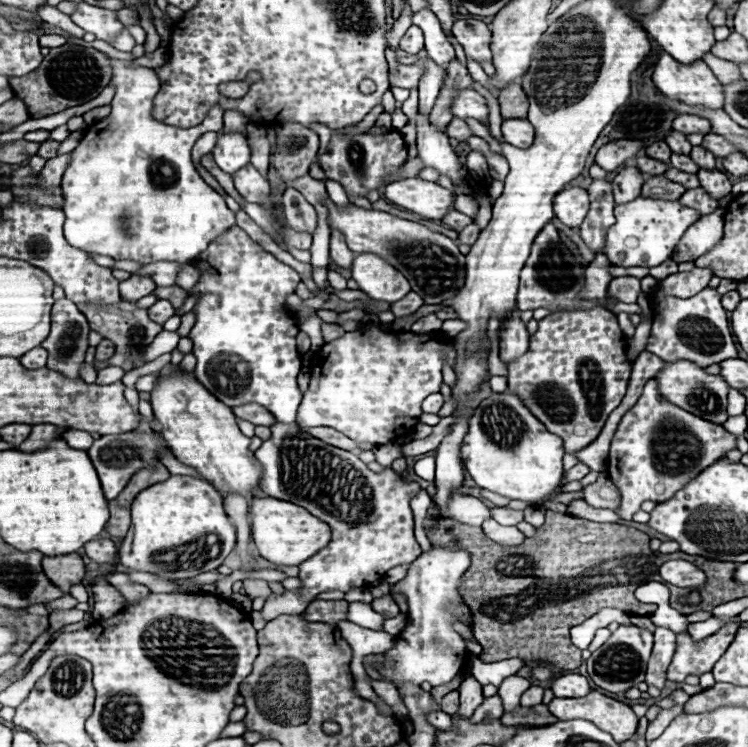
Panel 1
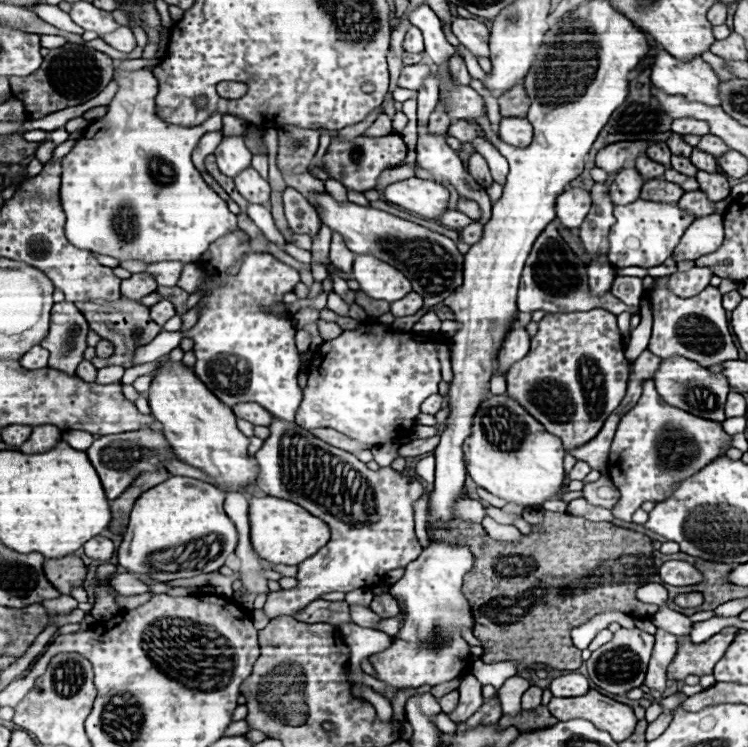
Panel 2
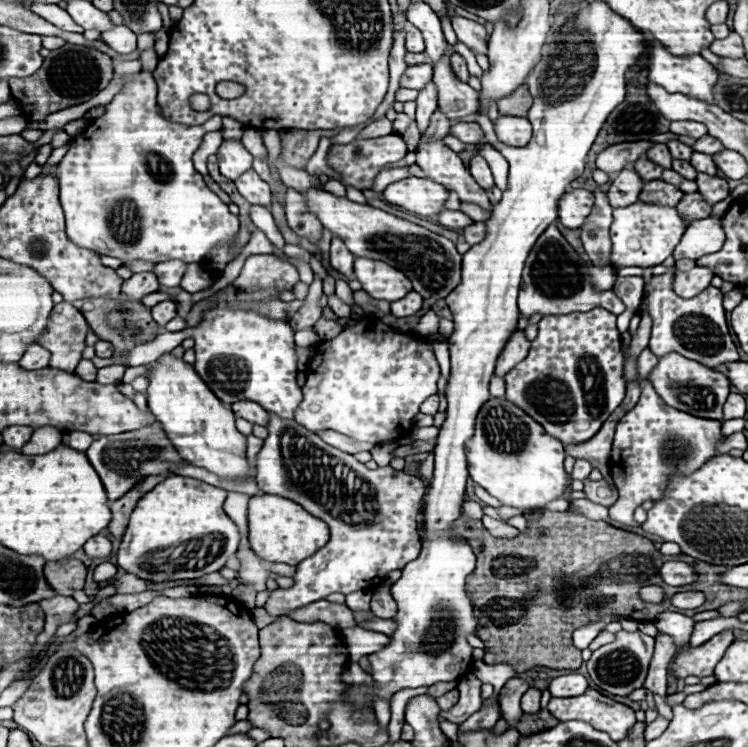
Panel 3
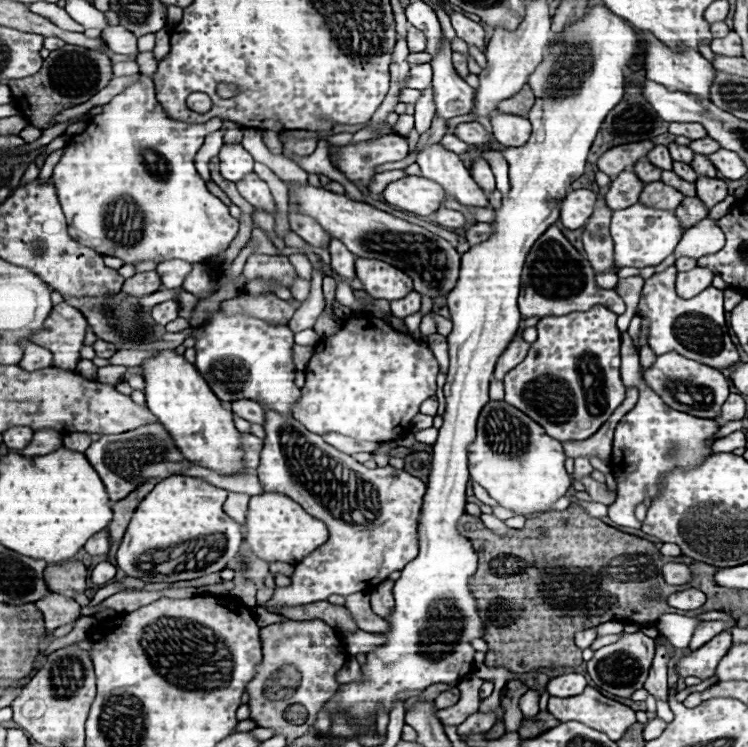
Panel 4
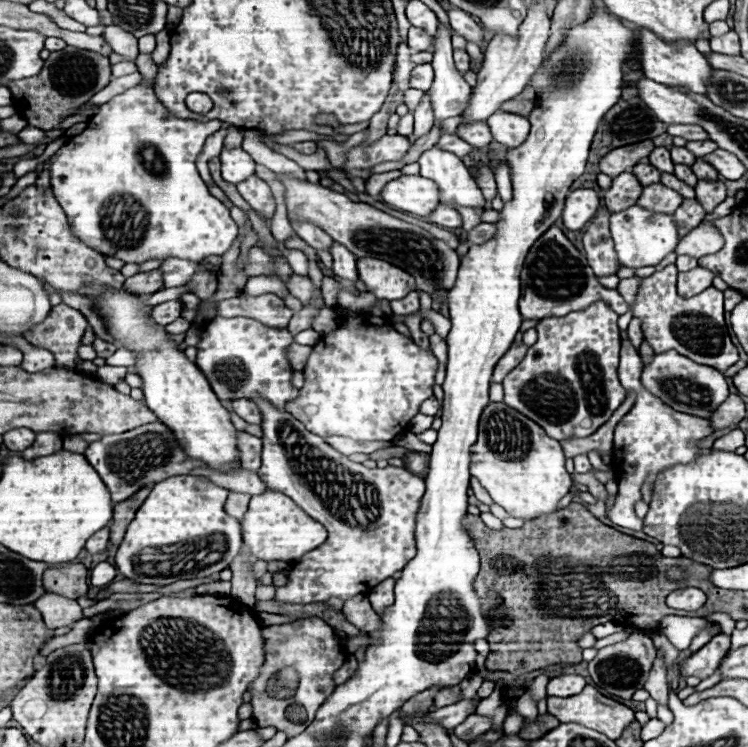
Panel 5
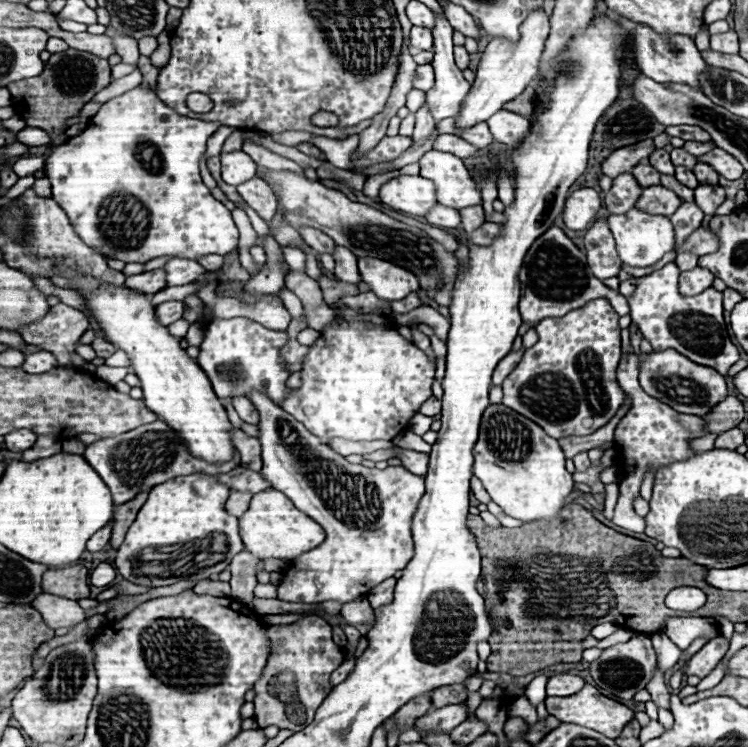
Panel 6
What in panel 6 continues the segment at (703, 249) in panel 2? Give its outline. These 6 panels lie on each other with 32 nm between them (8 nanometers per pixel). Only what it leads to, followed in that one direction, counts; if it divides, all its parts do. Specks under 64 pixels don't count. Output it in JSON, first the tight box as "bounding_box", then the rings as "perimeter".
{"bounding_box":[678,228,718,256],"perimeter":[[[700,228],[690,236],[690,240],[678,252],[694,252],[698,256],[704,256],[704,254],[714,252],[716,248],[718,248],[718,238],[712,234],[712,230]]]}

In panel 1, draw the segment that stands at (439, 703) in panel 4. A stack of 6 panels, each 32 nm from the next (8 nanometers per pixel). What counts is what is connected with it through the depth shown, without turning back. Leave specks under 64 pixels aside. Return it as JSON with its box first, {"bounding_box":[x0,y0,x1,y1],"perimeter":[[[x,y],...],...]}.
{"bounding_box":[440,690,458,714],"perimeter":[[[454,690],[454,692],[450,692],[448,696],[444,696],[442,702],[440,702],[440,708],[442,708],[442,712],[446,712],[446,714],[456,712],[456,710],[458,710],[458,692]]]}

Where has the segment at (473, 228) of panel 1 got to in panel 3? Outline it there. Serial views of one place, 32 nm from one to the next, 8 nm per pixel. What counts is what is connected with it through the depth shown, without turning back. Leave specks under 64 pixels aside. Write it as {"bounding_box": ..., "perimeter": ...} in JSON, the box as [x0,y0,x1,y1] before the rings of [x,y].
{"bounding_box":[464,222,486,246],"perimeter":[[[474,222],[470,224],[468,228],[464,228],[464,238],[466,242],[472,246],[472,244],[478,244],[486,238],[486,224],[484,222]]]}

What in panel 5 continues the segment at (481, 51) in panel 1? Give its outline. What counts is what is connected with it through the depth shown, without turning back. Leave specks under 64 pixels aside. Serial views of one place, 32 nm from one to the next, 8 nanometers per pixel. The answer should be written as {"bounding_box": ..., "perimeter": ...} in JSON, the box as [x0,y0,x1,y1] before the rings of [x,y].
{"bounding_box":[448,6,482,44],"perimeter":[[[450,6],[448,18],[450,18],[450,26],[454,32],[458,32],[460,36],[464,36],[466,40],[472,40],[476,44],[482,42],[482,28],[472,20],[472,16],[468,12],[464,12],[462,8]]]}

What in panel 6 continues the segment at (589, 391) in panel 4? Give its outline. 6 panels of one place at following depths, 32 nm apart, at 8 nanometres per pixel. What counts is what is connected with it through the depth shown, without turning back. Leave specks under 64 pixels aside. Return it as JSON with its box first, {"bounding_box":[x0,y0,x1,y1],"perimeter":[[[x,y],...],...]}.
{"bounding_box":[502,298,624,438],"perimeter":[[[606,298],[590,300],[584,308],[572,310],[562,318],[548,318],[536,326],[538,342],[528,348],[522,356],[522,362],[514,372],[504,380],[504,398],[502,404],[520,412],[528,420],[536,422],[552,438],[564,438],[572,434],[592,434],[596,428],[602,428],[620,408],[624,392],[616,382],[616,366],[620,360],[620,326],[618,314]]]}

